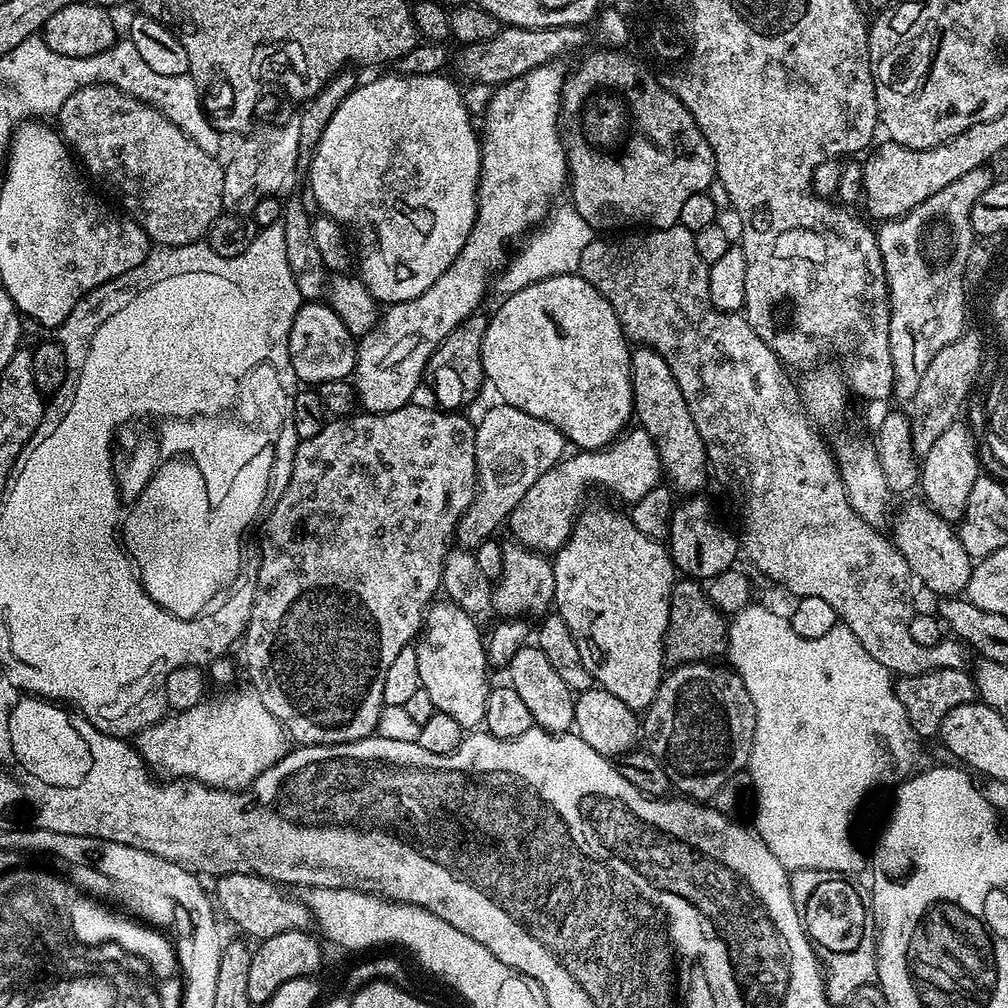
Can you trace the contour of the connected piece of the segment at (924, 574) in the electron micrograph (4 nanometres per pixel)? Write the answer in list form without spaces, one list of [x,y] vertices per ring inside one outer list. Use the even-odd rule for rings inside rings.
[[[919,503],[895,513],[894,527],[890,532],[891,539],[902,558],[906,558],[913,577],[919,583],[921,580],[936,598],[959,597],[968,587],[974,561],[966,554],[957,529],[949,521],[941,518],[927,503]]]

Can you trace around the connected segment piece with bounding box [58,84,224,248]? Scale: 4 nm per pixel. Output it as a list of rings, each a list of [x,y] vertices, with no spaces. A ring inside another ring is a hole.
[[[91,84],[74,94],[70,94],[70,98],[66,98],[66,102],[58,109],[58,116],[60,116],[58,131],[64,137],[64,142],[68,145],[73,157],[83,165],[86,172],[86,167],[88,167],[89,173],[87,172],[87,175],[89,177],[92,175],[97,176],[100,180],[108,179],[109,186],[120,191],[120,200],[124,203],[123,211],[131,216],[138,226],[142,226],[142,230],[148,235],[148,239],[153,245],[177,248],[183,244],[195,244],[207,237],[211,225],[222,215],[224,169],[221,161],[215,156],[208,156],[206,150],[201,150],[199,146],[194,146],[194,142],[190,142],[190,138],[186,134],[182,134],[182,130],[178,126],[174,126],[174,122],[167,120],[157,108],[152,108],[148,104],[142,104],[140,101],[135,100],[134,97],[118,91],[109,84]]]

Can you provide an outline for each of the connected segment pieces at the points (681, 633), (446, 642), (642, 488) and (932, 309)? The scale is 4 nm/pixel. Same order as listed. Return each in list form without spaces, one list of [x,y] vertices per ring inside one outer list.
[[[691,578],[677,579],[672,588],[672,605],[668,635],[664,638],[664,655],[673,665],[708,662],[725,655],[728,647],[729,621],[712,603],[709,593]]]
[[[451,602],[433,603],[426,612],[426,623],[422,628],[422,635],[415,645],[418,654],[418,674],[420,675],[420,686],[430,694],[430,702],[435,711],[442,714],[450,714],[454,722],[458,722],[465,730],[476,730],[483,725],[486,714],[486,698],[490,691],[488,684],[488,654],[486,651],[486,640],[481,634],[481,625],[466,610],[462,610],[459,604]]]
[[[639,426],[625,431],[607,448],[580,450],[575,454],[577,456],[565,455],[559,464],[543,474],[508,516],[506,528],[512,531],[515,543],[523,548],[545,554],[554,554],[562,548],[578,523],[582,512],[580,503],[588,488],[609,488],[618,499],[632,506],[646,498],[646,494],[650,494],[650,490],[654,490],[662,480],[656,442]]]
[[[987,167],[970,170],[970,174],[962,174],[958,182],[950,182],[950,186],[942,186],[938,194],[930,194],[926,202],[914,206],[899,220],[890,220],[879,225],[876,241],[882,254],[884,273],[888,279],[888,296],[890,299],[890,358],[896,375],[894,389],[895,399],[911,401],[914,390],[918,390],[918,382],[922,382],[922,374],[934,362],[934,354],[942,350],[942,346],[950,346],[966,331],[966,315],[961,311],[959,279],[964,264],[965,248],[968,243],[970,214],[974,210],[974,202],[978,202],[981,194],[994,182],[994,176],[988,173]]]

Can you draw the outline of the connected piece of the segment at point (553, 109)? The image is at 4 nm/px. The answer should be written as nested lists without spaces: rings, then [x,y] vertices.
[[[553,62],[538,65],[516,80],[501,84],[495,89],[482,123],[484,132],[480,136],[480,181],[476,191],[476,221],[458,258],[417,300],[407,300],[383,309],[376,326],[359,337],[356,349],[356,371],[354,373],[355,395],[359,407],[365,413],[389,412],[405,408],[413,399],[420,379],[425,379],[426,365],[438,346],[465,318],[473,315],[484,300],[484,291],[489,291],[490,281],[497,270],[505,267],[509,259],[508,240],[519,241],[525,234],[544,223],[557,203],[556,195],[565,191],[570,180],[568,154],[562,139],[562,97],[566,83],[566,72]]]

